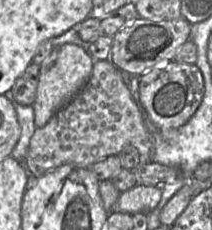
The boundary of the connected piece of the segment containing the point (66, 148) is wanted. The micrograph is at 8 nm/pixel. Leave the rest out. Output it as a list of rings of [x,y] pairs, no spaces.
[[[96,60],[92,74],[82,90],[64,108],[59,110],[43,127],[37,128],[29,144],[25,168],[31,177],[40,178],[63,165],[90,168],[98,161],[118,155],[126,146],[133,146],[139,153],[141,164],[151,162],[153,142],[141,114],[132,99],[123,73],[110,60]]]

